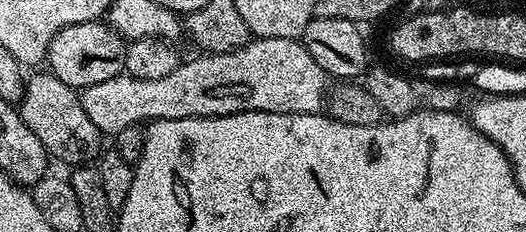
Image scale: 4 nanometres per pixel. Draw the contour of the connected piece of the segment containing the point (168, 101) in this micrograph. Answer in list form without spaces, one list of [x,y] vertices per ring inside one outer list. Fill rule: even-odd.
[[[254,38],[246,47],[240,47],[234,51],[227,53],[212,53],[198,54],[198,59],[189,59],[178,62],[177,68],[171,73],[167,73],[167,77],[159,77],[158,79],[140,79],[128,73],[122,73],[111,77],[111,81],[103,81],[99,85],[91,85],[84,88],[80,92],[81,104],[87,117],[91,117],[91,121],[99,130],[102,136],[116,137],[119,132],[126,129],[128,126],[137,124],[145,125],[155,119],[200,119],[211,115],[238,115],[244,111],[266,111],[267,113],[283,113],[284,115],[312,115],[322,110],[323,104],[326,102],[327,94],[325,95],[325,82],[327,76],[325,70],[315,61],[315,57],[311,57],[311,53],[307,53],[304,42],[296,39],[258,39]]]

